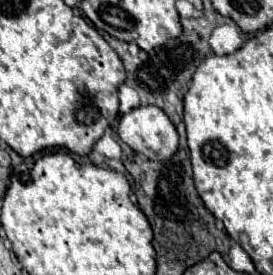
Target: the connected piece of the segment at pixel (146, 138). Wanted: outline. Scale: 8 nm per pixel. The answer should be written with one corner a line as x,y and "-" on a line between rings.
138,106
124,114
118,124
118,134
134,152
142,152
148,160
168,160
178,150
178,132
166,112
158,106

